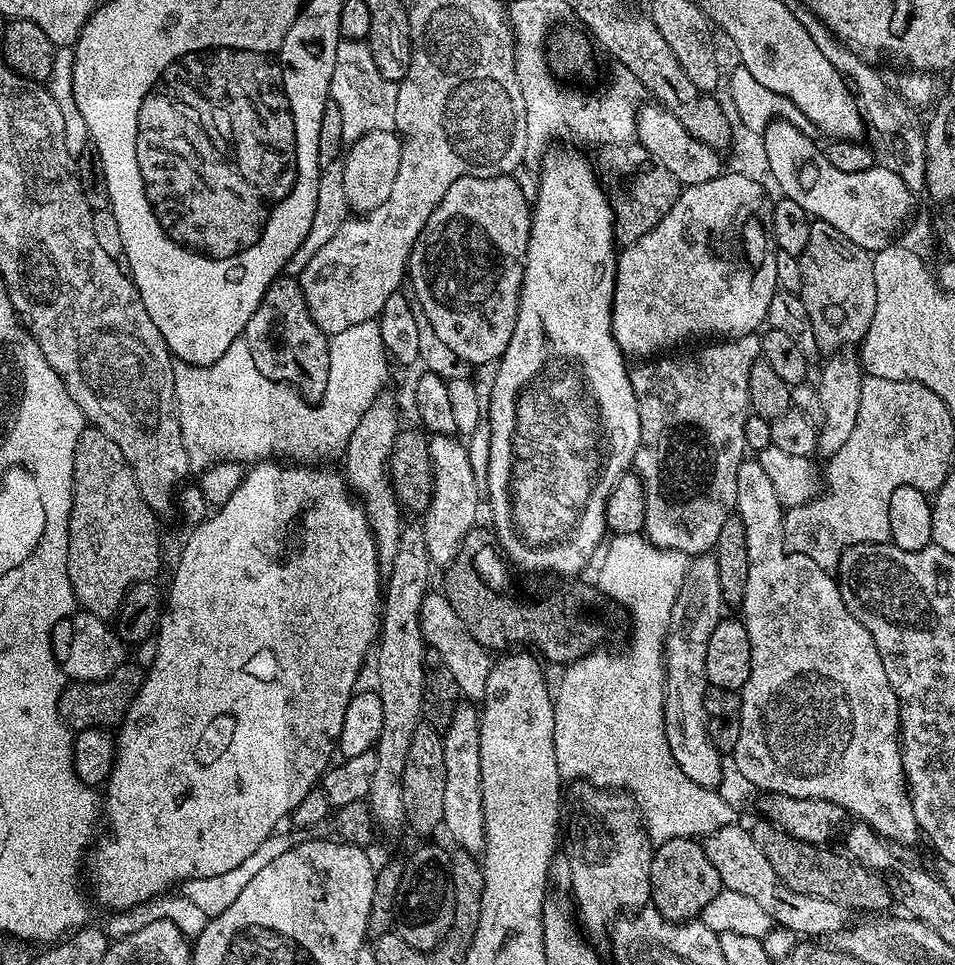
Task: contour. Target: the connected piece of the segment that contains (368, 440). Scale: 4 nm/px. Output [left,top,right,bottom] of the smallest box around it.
[342,394,402,566]

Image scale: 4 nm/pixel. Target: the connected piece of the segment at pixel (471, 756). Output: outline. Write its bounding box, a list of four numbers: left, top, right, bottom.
[442,702,484,848]

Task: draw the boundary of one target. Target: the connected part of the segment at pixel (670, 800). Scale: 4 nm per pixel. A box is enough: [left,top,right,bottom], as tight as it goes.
[554,532,738,845]

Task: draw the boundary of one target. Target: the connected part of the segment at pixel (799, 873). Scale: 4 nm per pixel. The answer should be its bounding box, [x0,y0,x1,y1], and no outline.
[750,823,893,914]

